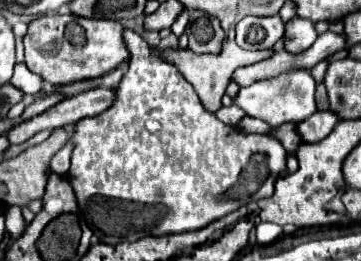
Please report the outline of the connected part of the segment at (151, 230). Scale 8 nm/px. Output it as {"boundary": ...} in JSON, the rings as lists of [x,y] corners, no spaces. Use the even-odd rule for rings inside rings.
{"boundary":[[[123,30],[123,40],[131,52],[131,62],[129,68],[123,76],[123,80],[119,82],[119,86],[115,88],[115,100],[113,104],[93,116],[93,118],[83,118],[75,124],[75,132],[71,134],[71,144],[73,144],[73,152],[71,152],[71,168],[67,172],[67,180],[73,186],[75,198],[77,198],[77,206],[81,210],[81,214],[85,218],[89,218],[89,228],[93,230],[93,236],[97,242],[107,242],[107,244],[119,244],[119,242],[135,242],[141,240],[145,236],[165,236],[165,234],[179,234],[179,232],[189,232],[189,230],[201,230],[205,226],[209,226],[211,222],[239,210],[241,206],[247,206],[249,202],[257,202],[261,198],[271,198],[273,190],[275,190],[275,182],[281,174],[281,170],[285,170],[285,162],[287,162],[287,152],[283,150],[279,140],[273,140],[269,136],[263,134],[241,134],[237,128],[223,124],[213,112],[209,112],[199,96],[195,94],[193,86],[189,82],[185,82],[183,74],[163,62],[159,58],[159,54],[155,50],[151,50],[151,46],[133,30]]]}

